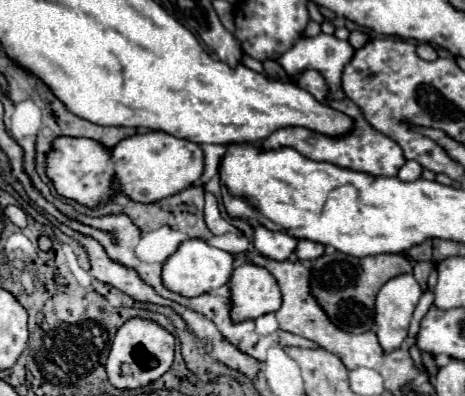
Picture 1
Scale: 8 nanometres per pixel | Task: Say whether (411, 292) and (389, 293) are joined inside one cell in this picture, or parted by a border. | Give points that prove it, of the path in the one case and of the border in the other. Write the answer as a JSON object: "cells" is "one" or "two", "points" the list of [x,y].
{"cells":"one","points":[[401,294]]}

